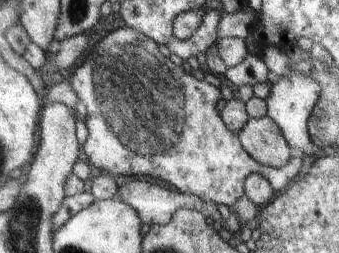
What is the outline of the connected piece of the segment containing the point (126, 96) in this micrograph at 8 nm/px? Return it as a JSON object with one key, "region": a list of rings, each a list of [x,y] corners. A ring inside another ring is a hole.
{"region":[[[128,26],[109,33],[96,45],[89,44],[87,54],[79,60],[78,69],[70,80],[73,90],[89,110],[86,124],[90,137],[84,144],[85,153],[96,167],[114,175],[154,176],[175,186],[181,193],[226,205],[233,213],[232,219],[227,221],[227,228],[233,234],[242,232],[245,225],[237,214],[237,202],[247,195],[247,178],[254,173],[261,174],[275,193],[281,193],[299,174],[303,160],[294,155],[285,166],[275,169],[257,163],[243,146],[239,133],[225,124],[219,110],[219,102],[224,102],[220,88],[177,66],[161,52],[159,45],[153,38]]]}

